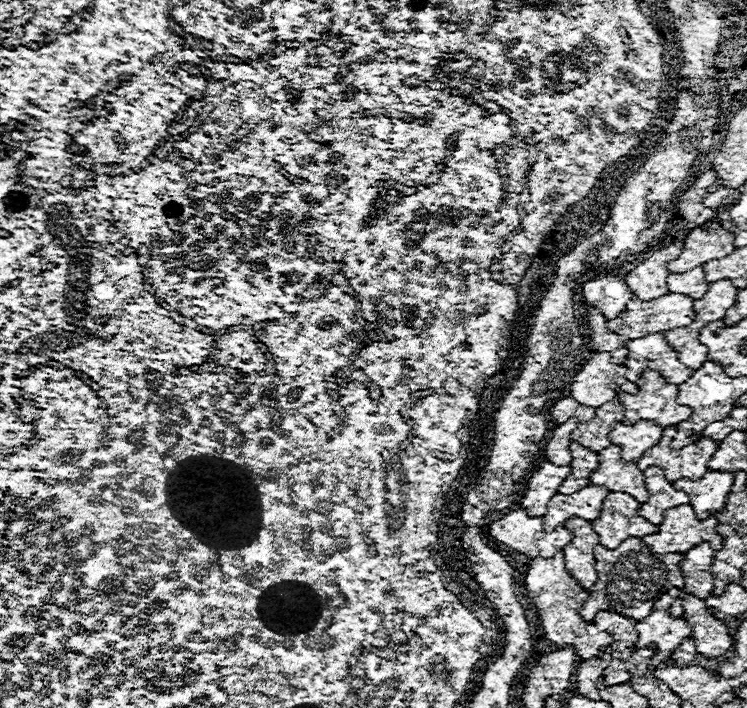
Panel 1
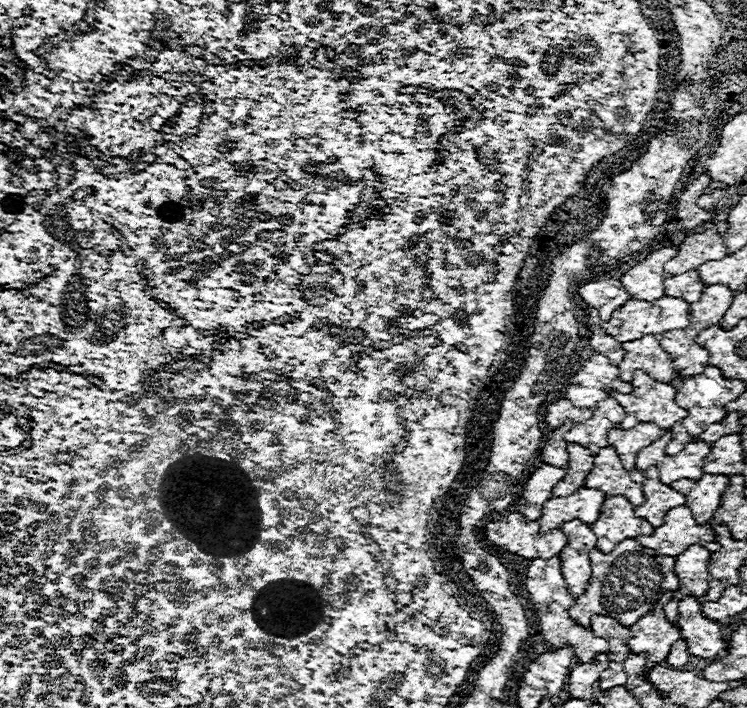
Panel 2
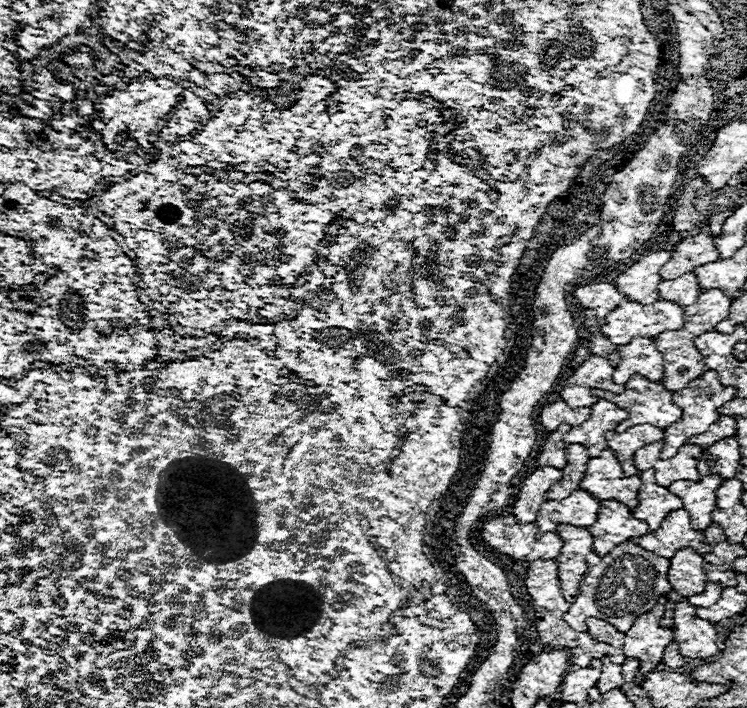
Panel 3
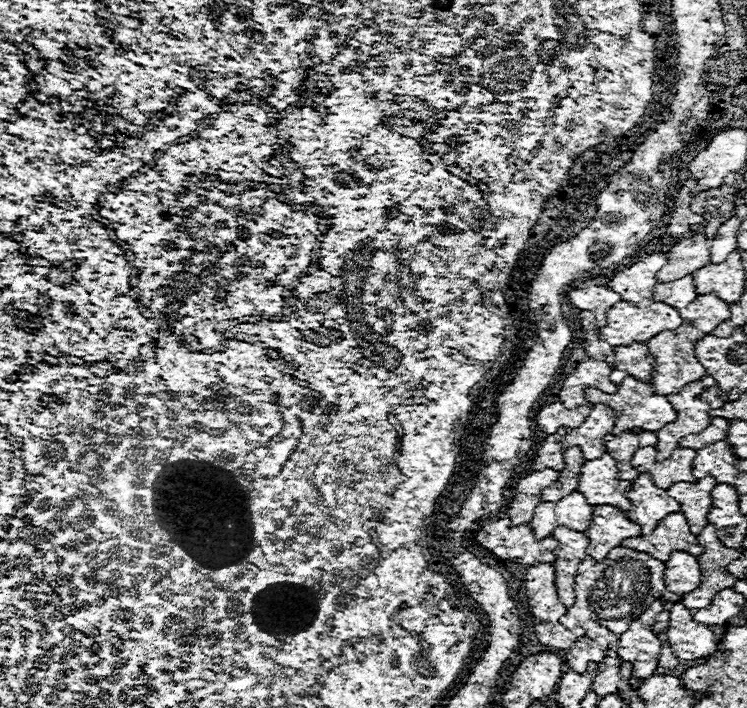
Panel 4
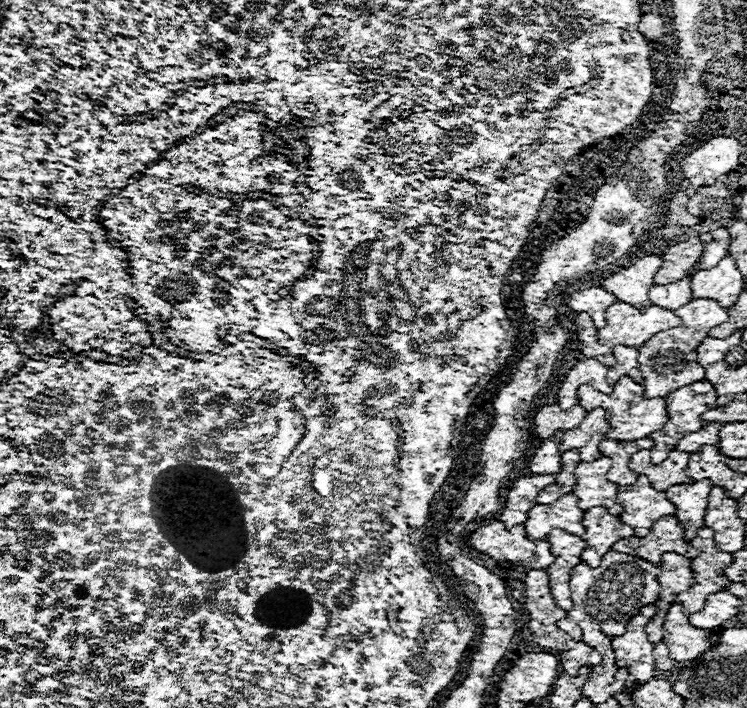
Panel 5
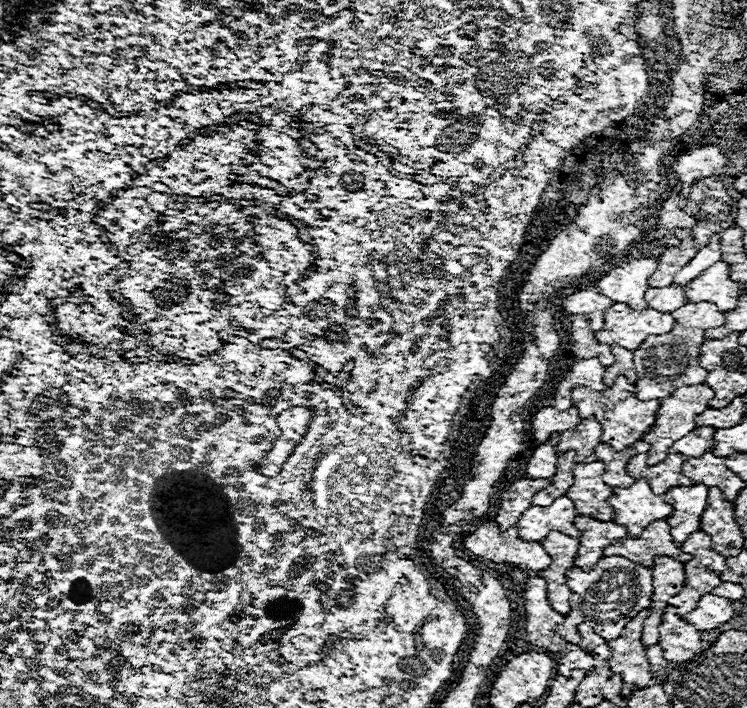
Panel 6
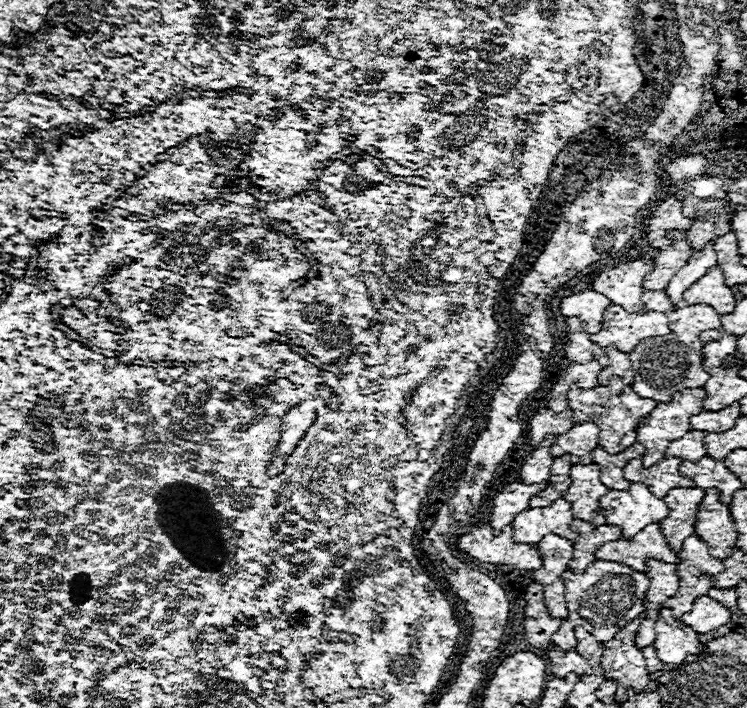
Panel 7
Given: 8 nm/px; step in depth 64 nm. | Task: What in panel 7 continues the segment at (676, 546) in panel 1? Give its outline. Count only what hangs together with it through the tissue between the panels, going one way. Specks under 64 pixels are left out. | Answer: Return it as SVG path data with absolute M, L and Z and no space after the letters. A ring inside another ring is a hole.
M658 524L646 526L636 534L632 540L616 540L600 546L596 550L596 560L608 560L608 562L620 562L626 566L632 566L634 570L644 572L648 560L662 560L662 562L672 562L676 564L678 558L670 550L670 546L664 542L664 536L660 532Z

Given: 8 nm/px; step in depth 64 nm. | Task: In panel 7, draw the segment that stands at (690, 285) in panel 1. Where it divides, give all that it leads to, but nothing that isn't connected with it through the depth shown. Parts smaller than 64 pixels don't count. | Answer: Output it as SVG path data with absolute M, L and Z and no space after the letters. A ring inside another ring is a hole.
M664 290L644 292L644 294L642 294L642 302L644 302L644 310L656 310L656 312L668 312L668 310L674 310L674 306L670 304L668 296L664 294Z

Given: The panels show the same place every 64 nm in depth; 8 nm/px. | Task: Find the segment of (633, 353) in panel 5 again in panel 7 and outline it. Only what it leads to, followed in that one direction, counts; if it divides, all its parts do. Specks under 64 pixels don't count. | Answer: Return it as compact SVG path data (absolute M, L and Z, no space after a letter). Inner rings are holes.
M606 348L606 354L610 358L610 364L606 368L602 368L602 374L598 374L598 384L606 384L610 376L620 376L624 382L632 382L634 372L630 368L630 360L628 354L618 352L614 348Z

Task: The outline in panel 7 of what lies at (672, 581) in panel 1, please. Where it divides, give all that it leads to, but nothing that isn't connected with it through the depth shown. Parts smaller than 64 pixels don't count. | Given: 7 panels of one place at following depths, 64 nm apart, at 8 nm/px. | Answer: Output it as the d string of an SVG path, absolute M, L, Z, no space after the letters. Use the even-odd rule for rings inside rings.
M596 560L584 574L564 572L562 582L566 586L566 606L568 606L568 622L576 628L582 626L586 632L594 634L598 642L612 640L614 634L626 626L632 618L644 612L644 594L648 590L648 576L634 572L628 566L620 566L616 562Z

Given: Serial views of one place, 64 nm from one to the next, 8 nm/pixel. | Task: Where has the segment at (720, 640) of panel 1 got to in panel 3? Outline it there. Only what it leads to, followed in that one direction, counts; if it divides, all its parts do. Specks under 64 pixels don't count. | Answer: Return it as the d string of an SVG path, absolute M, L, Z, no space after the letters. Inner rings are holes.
M686 600L676 602L672 630L674 642L684 658L710 658L720 652L714 624L696 618L696 608Z

